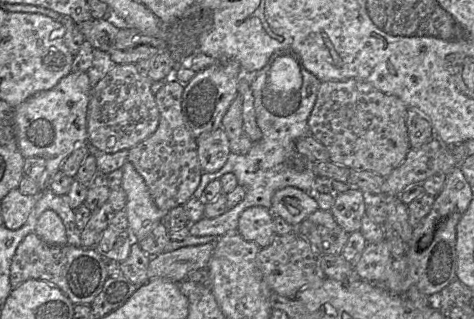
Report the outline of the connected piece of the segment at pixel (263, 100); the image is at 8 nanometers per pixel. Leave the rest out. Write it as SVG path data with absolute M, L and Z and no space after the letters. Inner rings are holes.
M295 53L274 54L271 60L251 76L250 85L254 97L256 122L262 131L262 138L253 143L245 155L231 153L225 165L213 173L203 172L201 181L193 194L201 198L207 185L227 173L233 173L238 184L245 190L244 199L222 215L202 218L189 230L192 236L222 236L228 232L238 232L240 215L248 208L262 206L271 208L274 193L288 186L308 193L313 192L316 175L296 152L296 141L309 133L308 119L315 105L321 81L308 71Z

